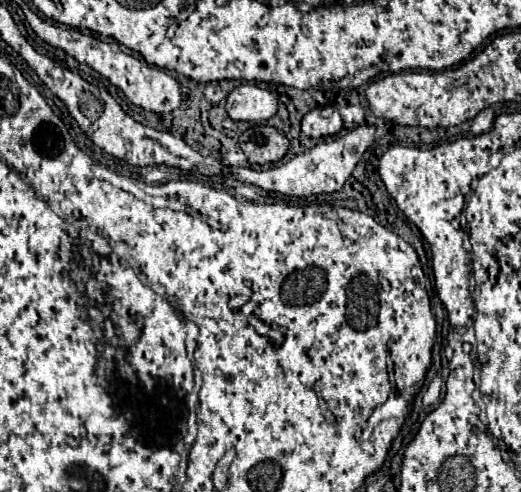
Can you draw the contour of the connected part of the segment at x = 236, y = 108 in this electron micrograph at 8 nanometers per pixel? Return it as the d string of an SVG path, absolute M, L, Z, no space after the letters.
M242 83L226 99L226 111L234 121L268 121L276 115L278 99L256 85Z

